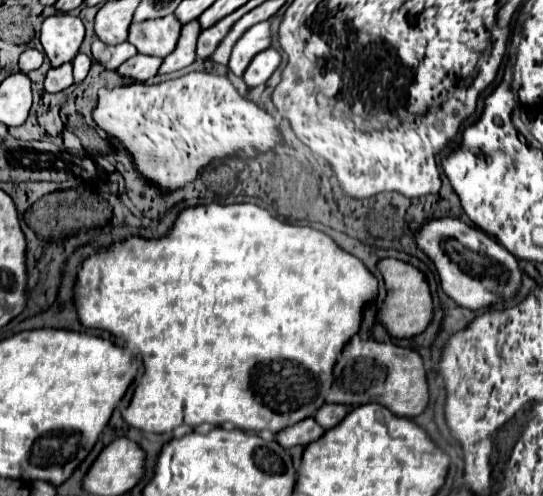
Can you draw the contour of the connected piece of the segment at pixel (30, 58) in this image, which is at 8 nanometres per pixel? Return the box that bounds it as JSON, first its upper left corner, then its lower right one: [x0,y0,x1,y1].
[18,49,44,73]

